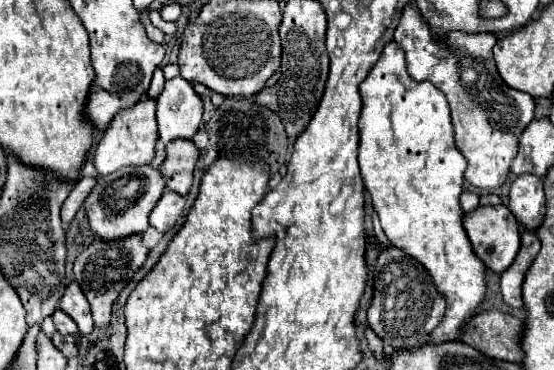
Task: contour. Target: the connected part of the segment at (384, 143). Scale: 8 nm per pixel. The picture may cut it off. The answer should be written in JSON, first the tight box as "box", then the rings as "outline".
{"box":[358,40,486,344],"outline":[[[392,40],[384,46],[382,56],[378,58],[378,64],[374,64],[374,68],[368,72],[366,80],[360,84],[360,96],[362,96],[362,114],[358,120],[358,130],[360,130],[360,148],[358,148],[358,162],[360,162],[360,172],[362,172],[362,180],[366,190],[372,196],[372,204],[380,216],[380,224],[384,228],[384,234],[388,236],[388,240],[394,246],[404,248],[404,252],[412,258],[416,258],[420,264],[424,264],[424,268],[430,272],[430,276],[434,278],[434,284],[438,286],[438,290],[444,294],[446,298],[446,316],[444,320],[438,324],[436,330],[432,330],[432,338],[430,344],[440,344],[444,340],[458,340],[458,334],[462,330],[462,324],[474,314],[474,308],[482,302],[484,292],[486,292],[486,280],[484,280],[484,264],[482,260],[478,260],[478,256],[472,252],[470,240],[466,236],[464,224],[462,224],[462,206],[460,206],[460,194],[462,194],[462,182],[464,182],[464,172],[466,172],[466,158],[462,156],[462,152],[456,150],[454,144],[454,128],[450,124],[450,110],[446,104],[446,96],[442,96],[442,92],[438,92],[438,88],[434,88],[434,84],[418,84],[416,80],[410,80],[408,72],[406,72],[406,58],[402,52],[402,46]]]}

